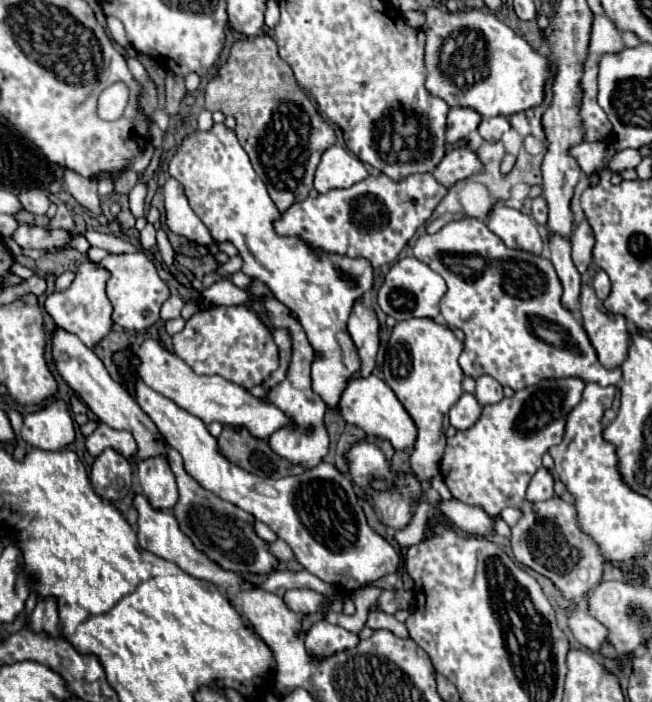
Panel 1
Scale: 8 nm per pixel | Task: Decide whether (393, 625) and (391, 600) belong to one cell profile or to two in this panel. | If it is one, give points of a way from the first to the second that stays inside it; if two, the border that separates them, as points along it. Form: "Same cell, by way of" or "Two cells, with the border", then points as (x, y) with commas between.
Two cells, with the border (373, 607), (382, 609), (383, 611), (385, 611), (385, 613), (390, 613), (391, 615), (394, 615)

